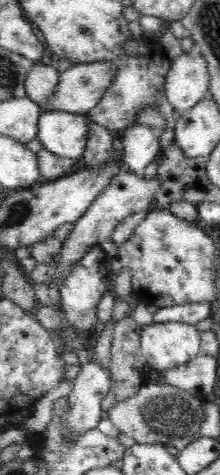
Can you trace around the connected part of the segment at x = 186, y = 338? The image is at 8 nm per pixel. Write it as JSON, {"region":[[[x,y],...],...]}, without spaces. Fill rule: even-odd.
{"region":[[[151,323],[141,333],[141,353],[159,375],[201,355],[201,333],[189,323]]]}

